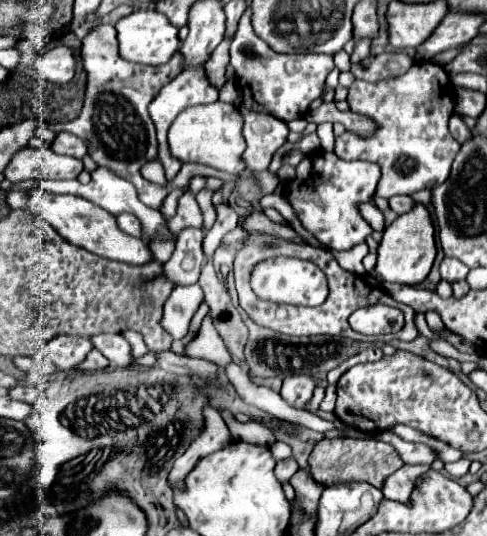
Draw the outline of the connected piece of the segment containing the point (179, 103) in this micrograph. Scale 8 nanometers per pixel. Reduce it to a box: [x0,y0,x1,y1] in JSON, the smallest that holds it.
[149,70,217,180]

